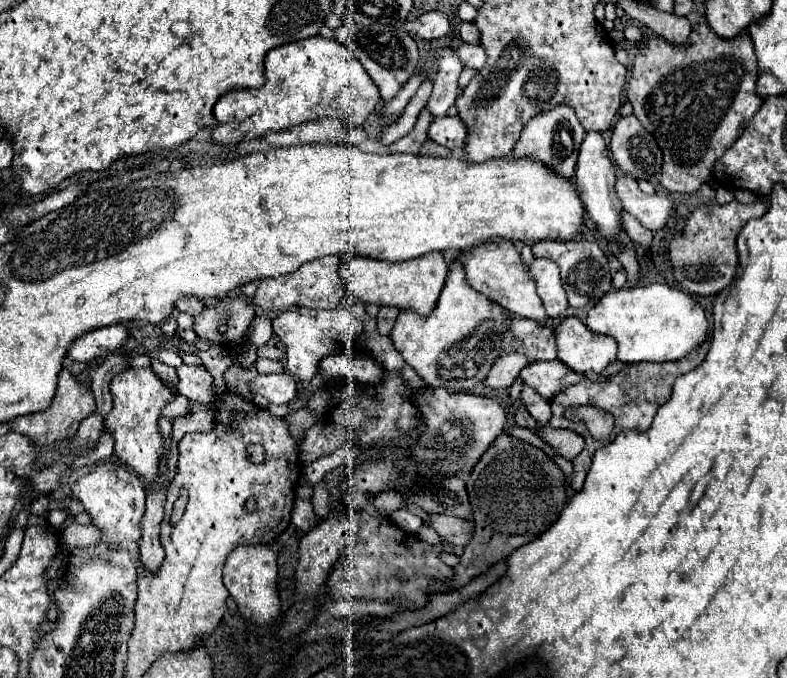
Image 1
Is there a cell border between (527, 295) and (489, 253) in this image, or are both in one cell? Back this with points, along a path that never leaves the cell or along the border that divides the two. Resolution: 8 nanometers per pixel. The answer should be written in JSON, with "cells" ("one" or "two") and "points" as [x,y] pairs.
{"cells":"one","points":[[513,289]]}

